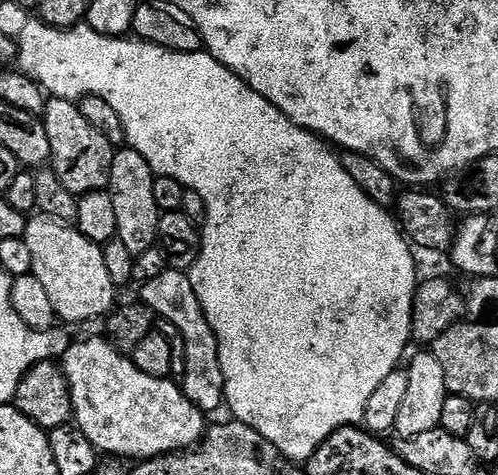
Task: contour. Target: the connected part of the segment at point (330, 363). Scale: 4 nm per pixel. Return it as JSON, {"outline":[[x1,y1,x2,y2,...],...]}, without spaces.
{"outline":[[38,19,28,20,17,42,18,68,23,71,35,69,33,80,42,87,44,93,73,102,84,97,105,99,105,103,117,111,121,127,125,127,126,144,135,149,137,155,145,159,145,163,149,163,151,170,158,176,177,179,184,189,197,191,197,195,205,199,207,220,201,226,203,242,189,276,193,291,205,311,205,319,209,319,209,327,213,327,215,332,221,375,225,375,223,396,226,408,231,408,230,416,269,439,269,443,273,443,275,450,284,458,291,457,287,459,310,459,329,435,347,425,358,426,365,415,365,403,369,403,369,395,381,387,382,380,394,369,400,368,399,360,407,345,412,344,413,299,417,288,416,254,396,218,388,210,373,203,373,199,369,199,369,195,365,195,365,191,353,183,342,160,331,154,333,149,328,142,290,121,284,113,277,111,277,107,273,107,273,103,269,103,269,99,257,95,253,87,246,85,232,69,221,64,211,53,172,53,170,49,162,49,160,45,151,45,148,41,106,37,93,31,86,23,69,29,55,29]]}

